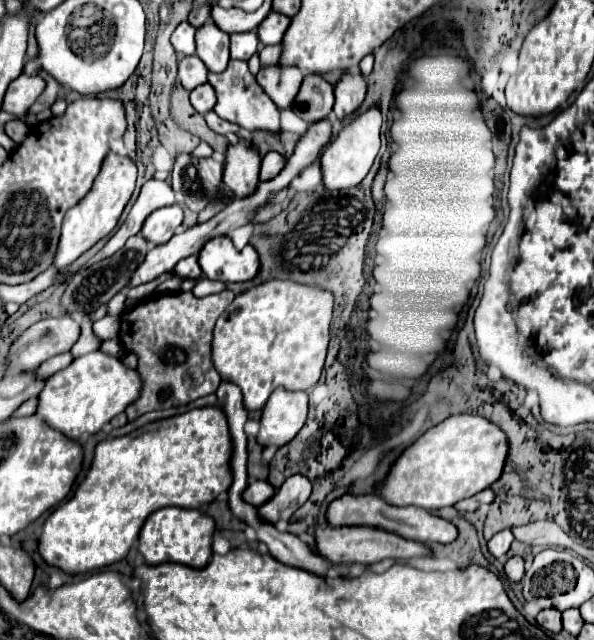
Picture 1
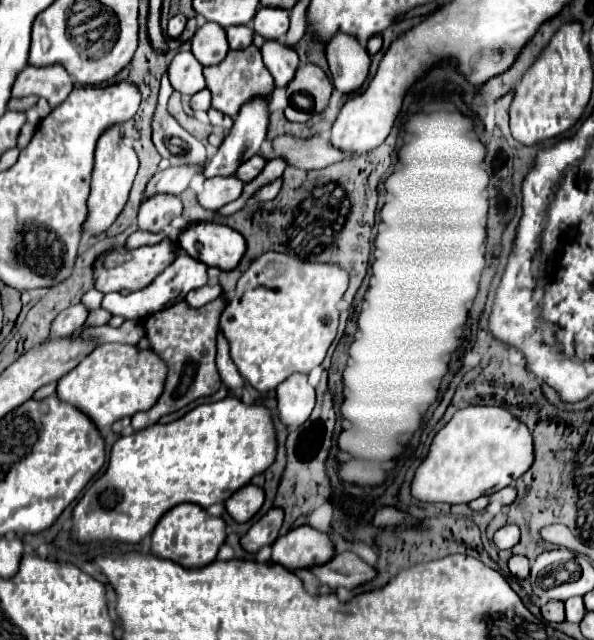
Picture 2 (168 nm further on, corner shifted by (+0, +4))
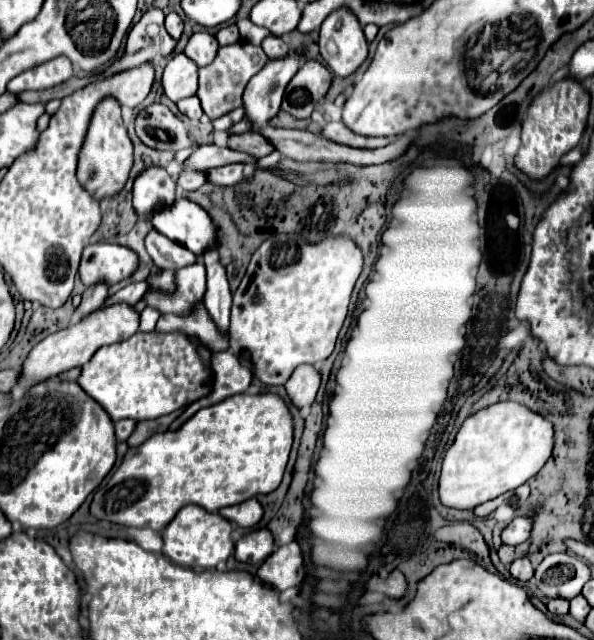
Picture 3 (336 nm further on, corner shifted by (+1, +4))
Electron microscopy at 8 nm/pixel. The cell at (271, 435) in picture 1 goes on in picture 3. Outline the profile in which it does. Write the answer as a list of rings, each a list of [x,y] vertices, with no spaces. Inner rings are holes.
[[[309,364],[299,366],[285,384],[289,398],[297,408],[311,406],[317,396],[319,386],[321,386],[321,374],[315,366],[309,366]]]

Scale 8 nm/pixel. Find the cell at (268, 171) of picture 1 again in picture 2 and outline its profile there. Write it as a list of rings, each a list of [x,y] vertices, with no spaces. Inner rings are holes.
[[[260,154],[252,156],[250,160],[246,160],[242,166],[240,166],[240,172],[236,172],[236,176],[242,180],[242,182],[252,182],[260,172],[262,168],[268,164],[268,160]]]

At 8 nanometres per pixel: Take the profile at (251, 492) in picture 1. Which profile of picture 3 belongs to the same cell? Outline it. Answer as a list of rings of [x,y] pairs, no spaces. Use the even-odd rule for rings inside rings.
[[[245,500],[243,504],[219,510],[219,514],[223,518],[231,520],[231,522],[237,522],[243,528],[251,528],[251,526],[255,526],[261,520],[263,508],[261,508],[261,504],[257,500]]]

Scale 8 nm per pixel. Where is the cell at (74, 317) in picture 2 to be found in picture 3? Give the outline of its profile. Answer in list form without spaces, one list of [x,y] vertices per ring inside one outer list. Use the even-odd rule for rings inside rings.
[[[99,282],[99,284],[93,284],[89,286],[85,292],[83,292],[83,300],[81,300],[81,306],[77,308],[77,312],[81,316],[87,316],[91,314],[93,310],[101,308],[103,302],[107,298],[107,284],[105,282]]]

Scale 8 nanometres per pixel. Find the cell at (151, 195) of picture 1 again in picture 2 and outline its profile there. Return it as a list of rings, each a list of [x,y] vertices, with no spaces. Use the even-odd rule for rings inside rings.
[[[168,168],[164,172],[156,172],[146,184],[142,200],[148,200],[148,196],[156,196],[156,194],[178,196],[188,188],[188,182],[194,174],[196,168]]]

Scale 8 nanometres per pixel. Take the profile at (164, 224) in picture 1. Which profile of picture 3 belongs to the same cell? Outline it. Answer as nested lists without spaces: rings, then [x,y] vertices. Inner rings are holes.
[[[149,166],[139,172],[133,182],[133,208],[139,216],[149,218],[151,212],[175,202],[175,180],[161,166]]]

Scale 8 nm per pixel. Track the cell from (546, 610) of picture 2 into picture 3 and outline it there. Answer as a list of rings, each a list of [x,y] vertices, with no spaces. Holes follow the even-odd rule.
[[[563,598],[549,600],[547,608],[549,608],[551,614],[567,614],[569,612],[569,600],[563,600]]]

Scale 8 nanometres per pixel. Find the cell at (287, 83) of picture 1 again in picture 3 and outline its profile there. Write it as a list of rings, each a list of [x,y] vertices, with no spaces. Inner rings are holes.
[[[273,34],[267,36],[267,38],[263,40],[261,48],[265,50],[265,54],[267,54],[269,58],[275,58],[275,56],[287,56],[287,52],[289,52],[289,46],[285,44],[285,40],[279,38],[279,36],[273,36]]]

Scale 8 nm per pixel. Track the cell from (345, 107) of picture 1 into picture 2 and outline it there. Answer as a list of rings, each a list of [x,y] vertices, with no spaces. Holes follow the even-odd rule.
[[[336,34],[336,40],[326,48],[326,56],[334,88],[340,94],[352,94],[364,84],[370,68],[370,56],[364,44],[352,40],[352,36]]]

